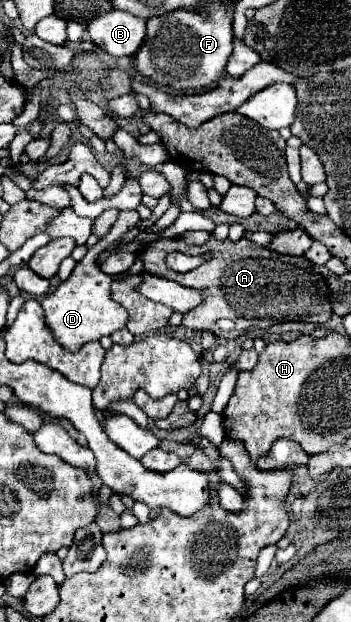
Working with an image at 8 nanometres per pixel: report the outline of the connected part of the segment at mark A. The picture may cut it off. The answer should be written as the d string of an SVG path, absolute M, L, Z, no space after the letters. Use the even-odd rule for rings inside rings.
M209 233L205 245L189 245L179 237L163 237L151 245L145 245L139 255L145 271L181 283L183 287L195 287L195 291L203 291L203 303L183 315L181 325L187 329L213 331L219 337L235 339L247 329L267 329L279 321L301 319L311 323L323 323L331 317L329 291L321 271L313 269L305 257L281 255L249 241L247 237L241 237L233 243L229 239L219 241L213 233ZM169 251L181 251L185 255L201 255L203 251L215 251L217 263L203 263L189 273L175 273L165 265L165 255Z

